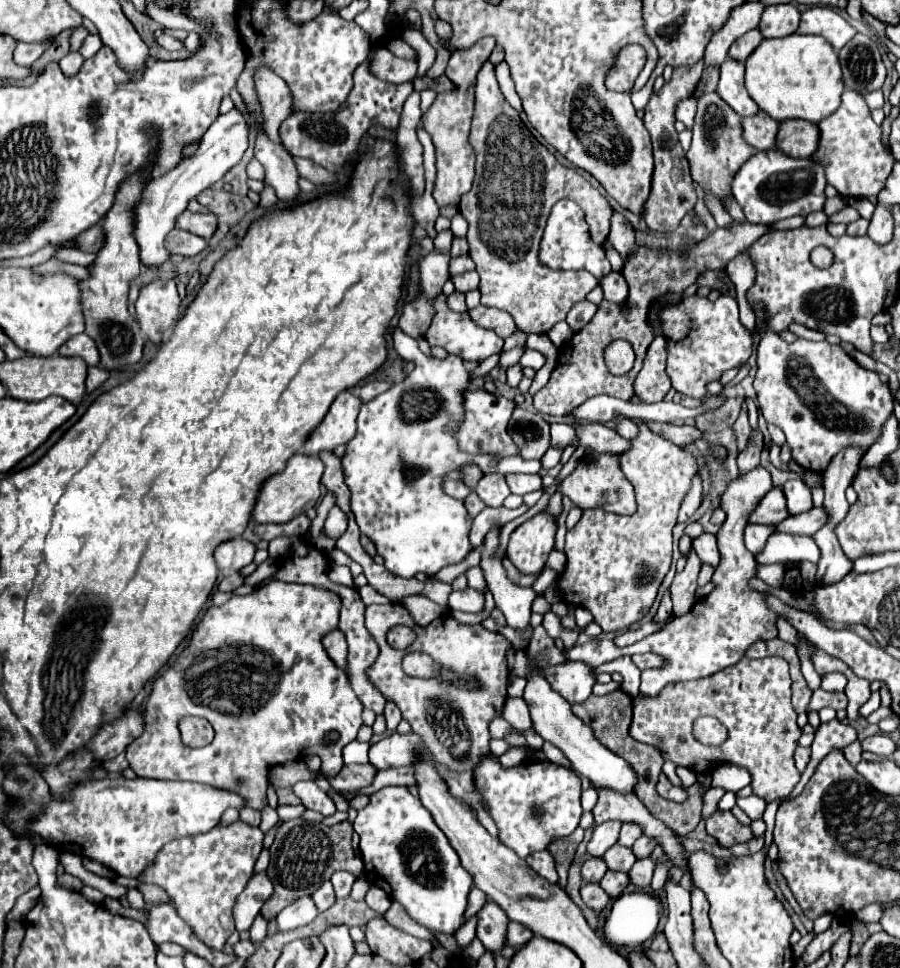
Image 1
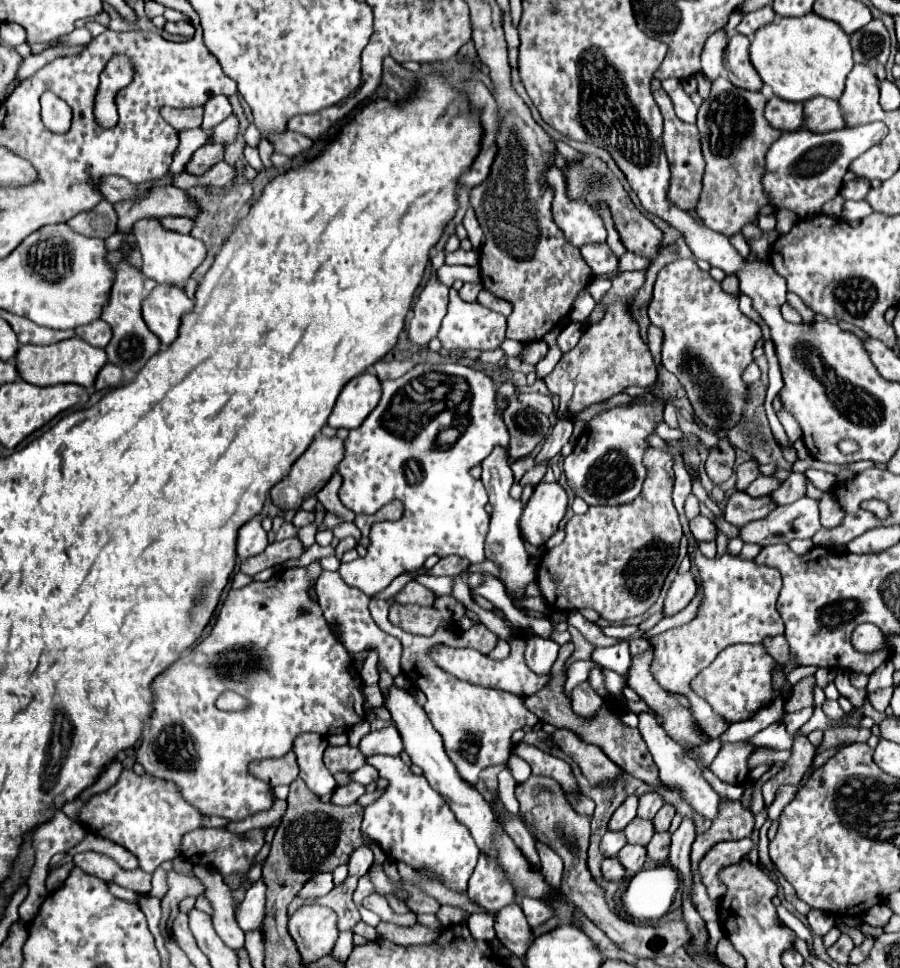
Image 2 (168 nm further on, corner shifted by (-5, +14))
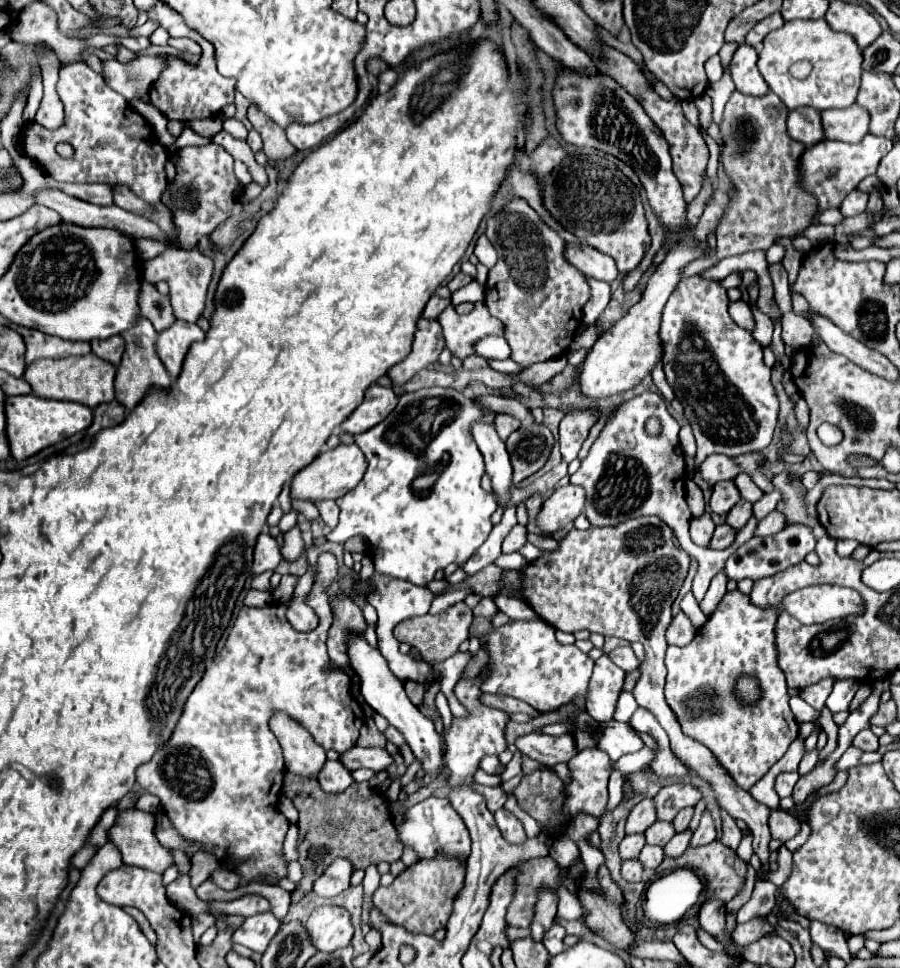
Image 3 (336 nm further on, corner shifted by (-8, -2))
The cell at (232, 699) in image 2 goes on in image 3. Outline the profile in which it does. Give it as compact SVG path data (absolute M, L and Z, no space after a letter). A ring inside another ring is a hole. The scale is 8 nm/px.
M275 714L269 720L269 728L283 748L287 772L303 778L317 778L327 756L325 750L311 740L311 734L283 714Z

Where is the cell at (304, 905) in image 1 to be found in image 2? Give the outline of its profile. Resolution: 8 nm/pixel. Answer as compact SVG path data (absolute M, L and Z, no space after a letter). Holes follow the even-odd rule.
M320 872L320 876L314 876L312 880L308 880L304 884L304 888L300 890L302 898L316 898L316 896L324 896L334 888L332 884L332 874L328 872Z

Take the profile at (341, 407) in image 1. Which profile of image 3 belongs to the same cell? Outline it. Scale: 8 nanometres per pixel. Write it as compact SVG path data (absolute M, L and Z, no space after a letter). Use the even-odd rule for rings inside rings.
M373 384L371 388L367 388L365 400L359 404L359 408L355 408L355 412L351 412L351 416L347 416L347 420L343 420L339 430L351 436L367 432L369 428L385 420L387 414L395 408L395 404L397 404L397 394L391 392L391 388Z

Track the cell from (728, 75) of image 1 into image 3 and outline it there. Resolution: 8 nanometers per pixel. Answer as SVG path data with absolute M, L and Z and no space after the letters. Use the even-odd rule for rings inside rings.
M739 44L739 48L733 54L733 60L729 64L729 72L735 82L735 88L741 94L763 96L769 92L769 86L761 78L755 64L757 64L757 50L749 44Z

